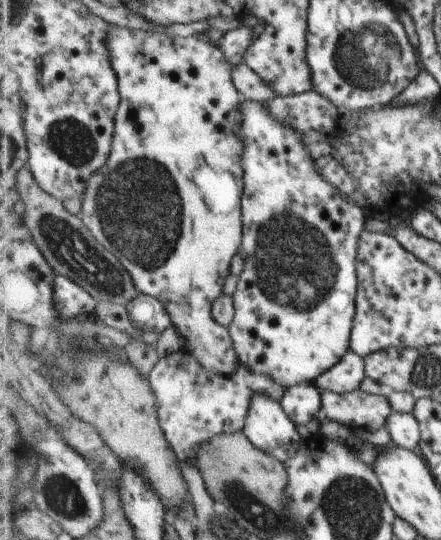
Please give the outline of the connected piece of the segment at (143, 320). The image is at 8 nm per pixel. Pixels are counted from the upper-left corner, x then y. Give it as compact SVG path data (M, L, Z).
M140 293L127 305L127 310L134 320L134 326L144 330L144 333L155 332L160 336L173 326L172 318L164 304L154 296Z

